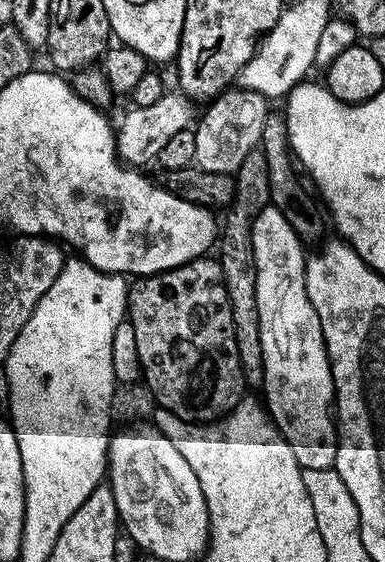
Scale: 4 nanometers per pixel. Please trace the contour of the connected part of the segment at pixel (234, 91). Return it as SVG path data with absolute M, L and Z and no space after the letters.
M234 86L207 103L205 108L206 113L203 114L202 121L200 121L200 116L196 127L193 129L196 134L194 164L204 171L211 171L212 174L235 173L240 166L240 162L244 162L244 158L248 158L250 151L261 145L262 135L264 134L264 118L268 118L268 114L272 111L271 101L258 92Z

